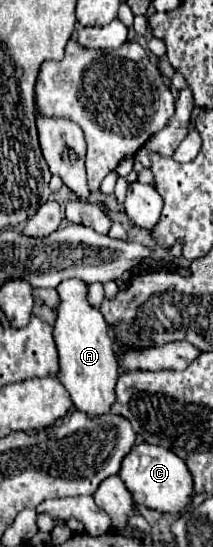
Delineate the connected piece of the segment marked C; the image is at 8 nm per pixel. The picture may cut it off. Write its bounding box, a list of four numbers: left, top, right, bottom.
[119,442,193,512]

